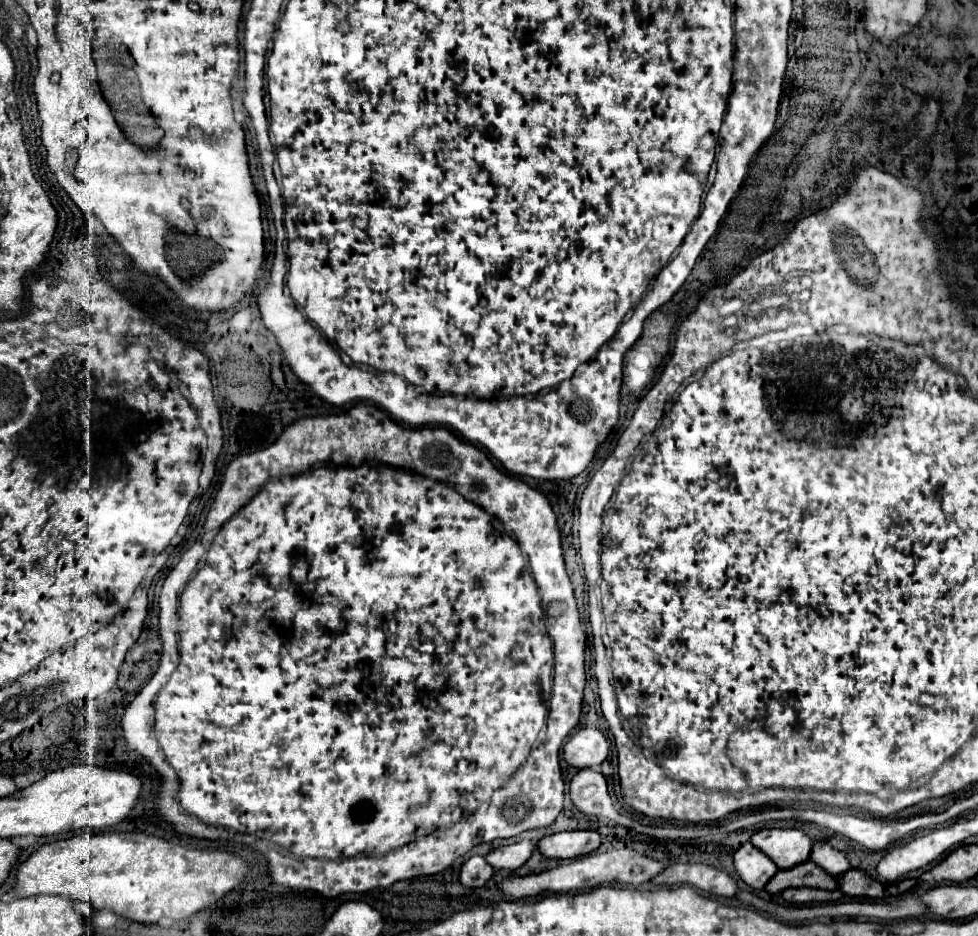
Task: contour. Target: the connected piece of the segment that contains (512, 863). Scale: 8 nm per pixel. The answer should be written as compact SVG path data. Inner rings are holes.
M523 839L519 843L505 845L505 847L491 851L485 859L495 869L517 869L531 857L533 851L535 851L535 843L529 839Z

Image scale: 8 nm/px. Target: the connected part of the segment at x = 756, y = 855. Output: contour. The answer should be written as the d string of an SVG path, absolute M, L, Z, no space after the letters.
M753 843L739 847L739 851L735 853L735 869L739 877L753 889L763 889L779 871L779 867L775 867L775 863L767 855L763 855L763 851L753 847Z

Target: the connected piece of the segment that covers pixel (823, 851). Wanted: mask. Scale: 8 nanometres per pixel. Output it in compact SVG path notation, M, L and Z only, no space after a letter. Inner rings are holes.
M815 843L811 849L811 861L815 861L819 867L823 867L833 877L839 877L843 875L843 871L851 869L847 857L841 851L833 849L829 843Z

